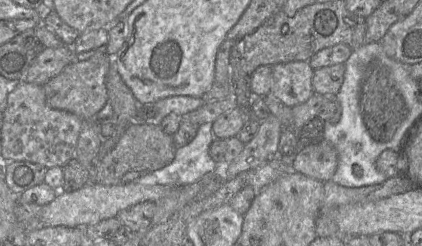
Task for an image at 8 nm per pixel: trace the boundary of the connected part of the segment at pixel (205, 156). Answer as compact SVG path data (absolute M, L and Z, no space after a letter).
M212 124L200 125L195 138L189 144L176 148L175 157L169 165L134 182L142 185L181 187L195 183L212 173L217 167L217 163L209 154L210 145L216 139Z

